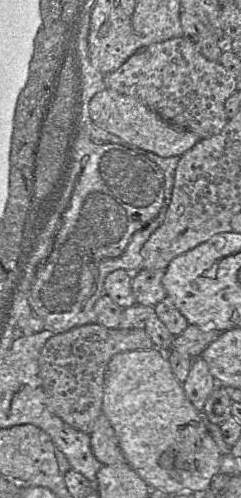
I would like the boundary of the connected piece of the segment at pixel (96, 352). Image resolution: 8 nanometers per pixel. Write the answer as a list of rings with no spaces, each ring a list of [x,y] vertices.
[[[98,323],[77,326],[52,336],[44,344],[39,356],[40,377],[50,410],[68,425],[90,434],[95,420],[102,414],[104,374],[111,358],[121,352],[153,347],[144,329],[106,328]]]

